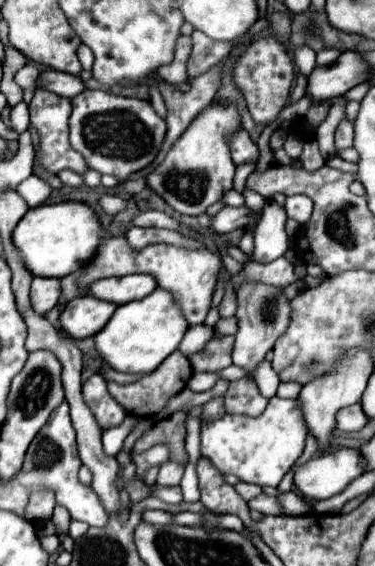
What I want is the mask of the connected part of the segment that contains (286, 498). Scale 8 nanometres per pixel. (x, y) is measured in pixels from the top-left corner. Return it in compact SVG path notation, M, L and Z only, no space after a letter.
M273 487L263 489L263 491L269 493L269 495L273 495L273 497L277 497L277 499L281 501L281 505L283 505L283 509L285 509L287 515L305 515L305 513L309 513L309 503L307 503L305 499L301 499L301 497L299 497L297 493L293 493L293 491L283 493L283 495L279 495L277 489L273 489Z

